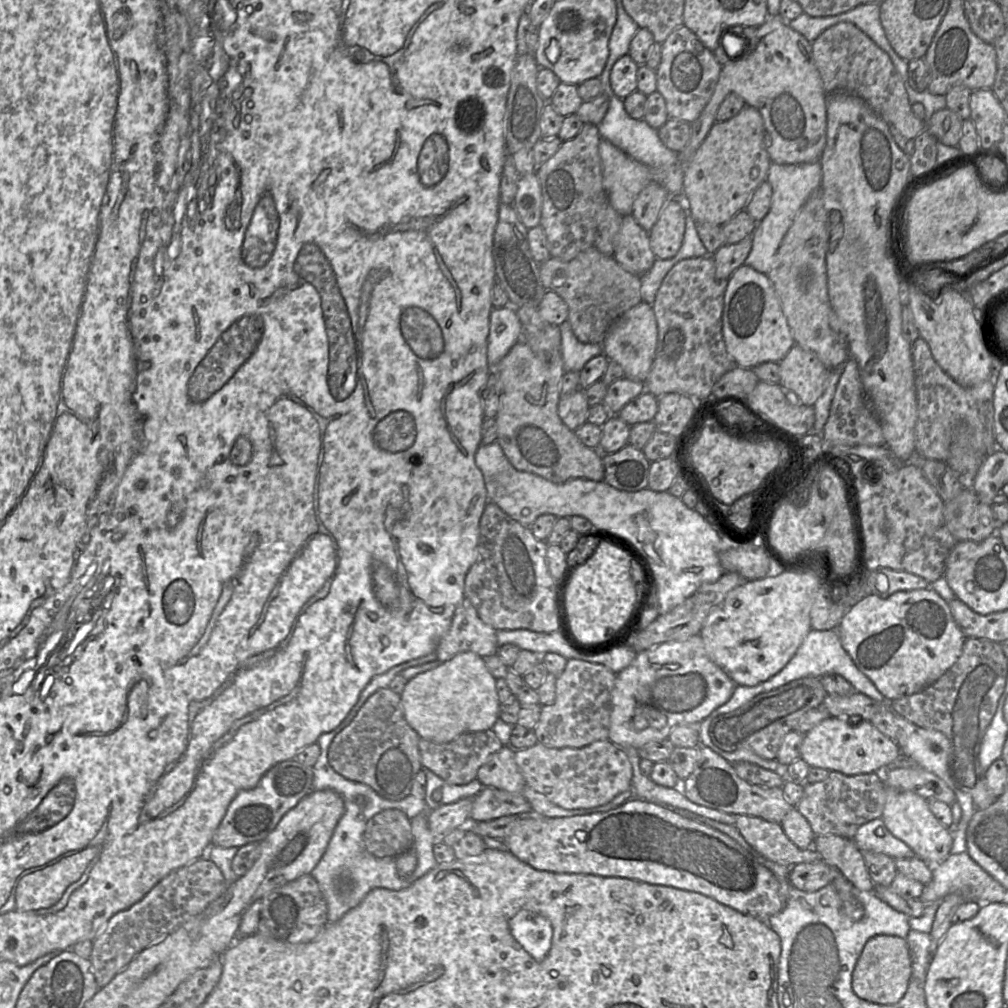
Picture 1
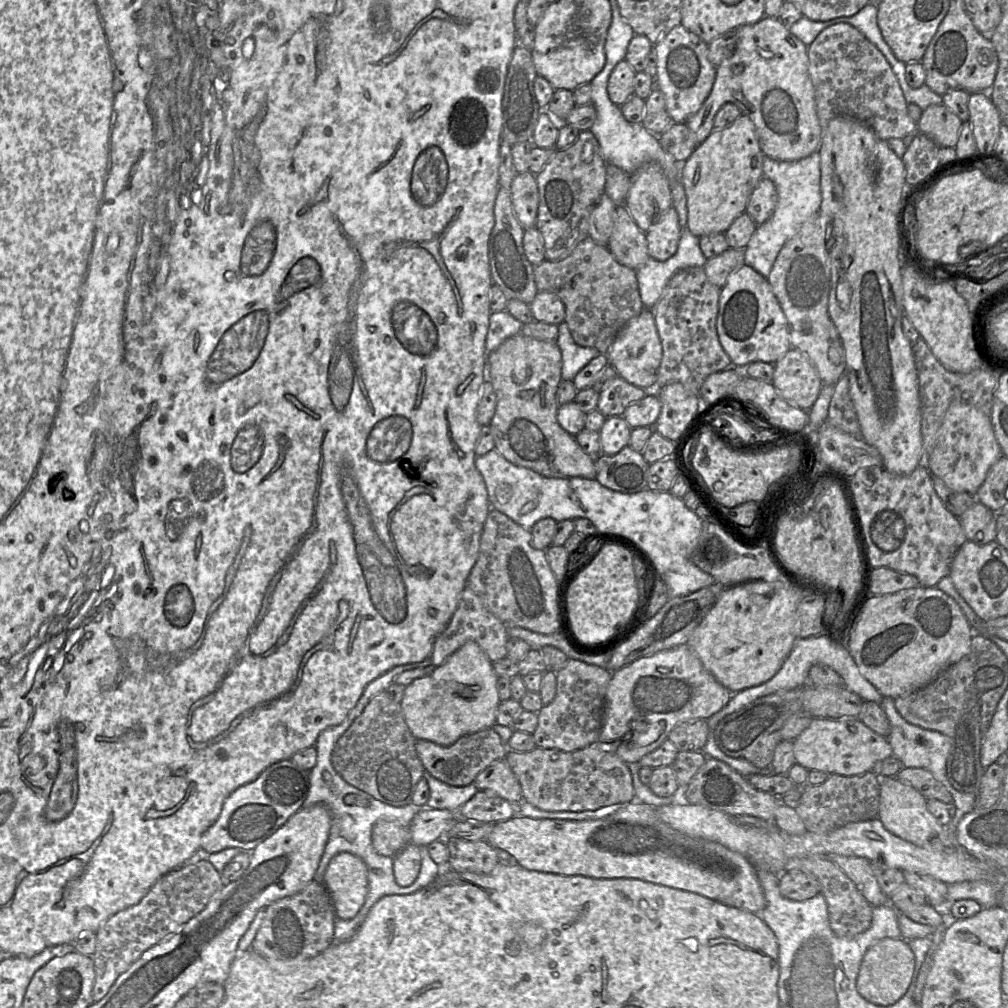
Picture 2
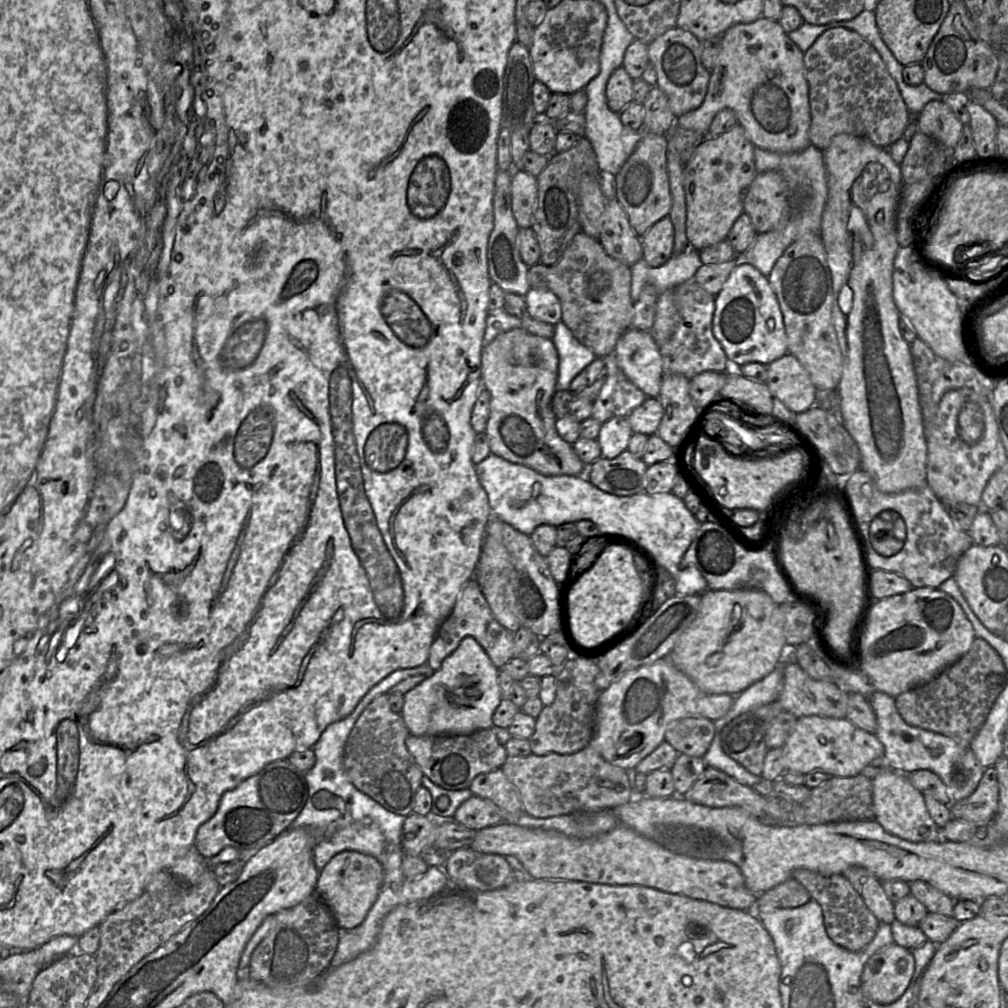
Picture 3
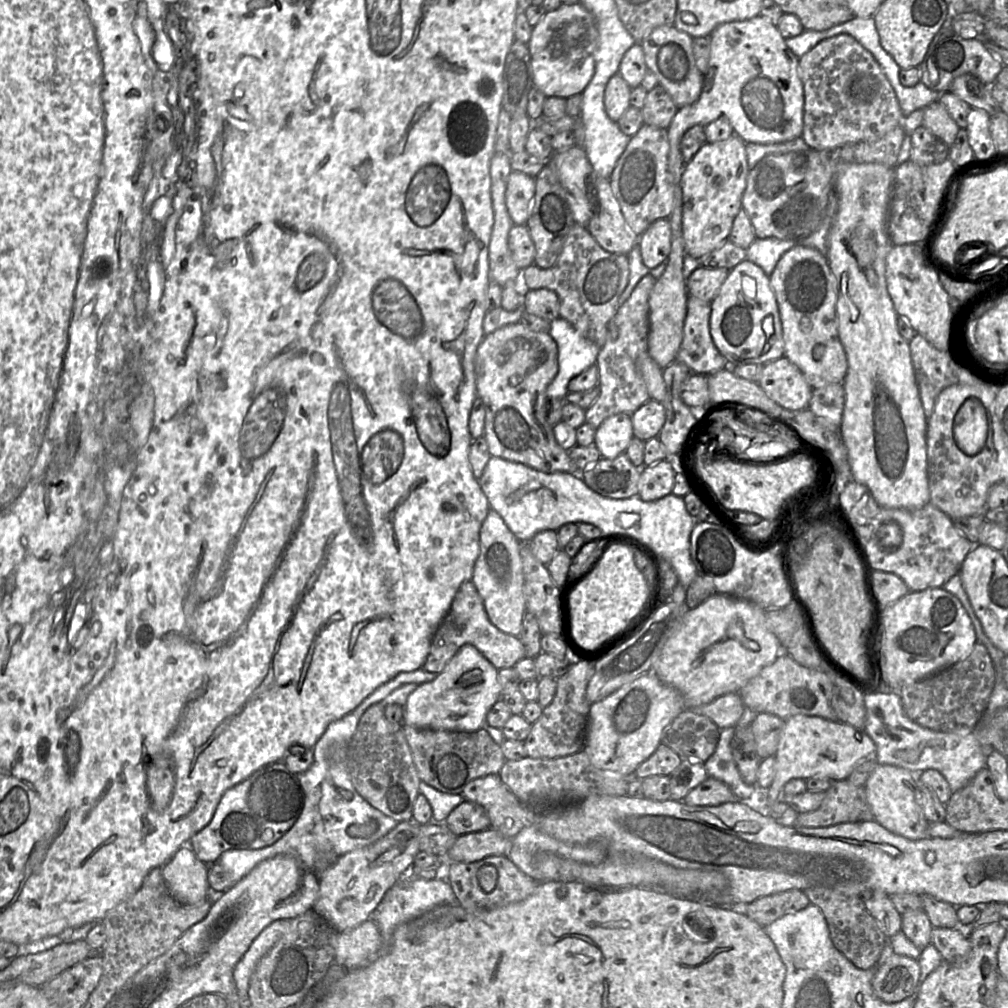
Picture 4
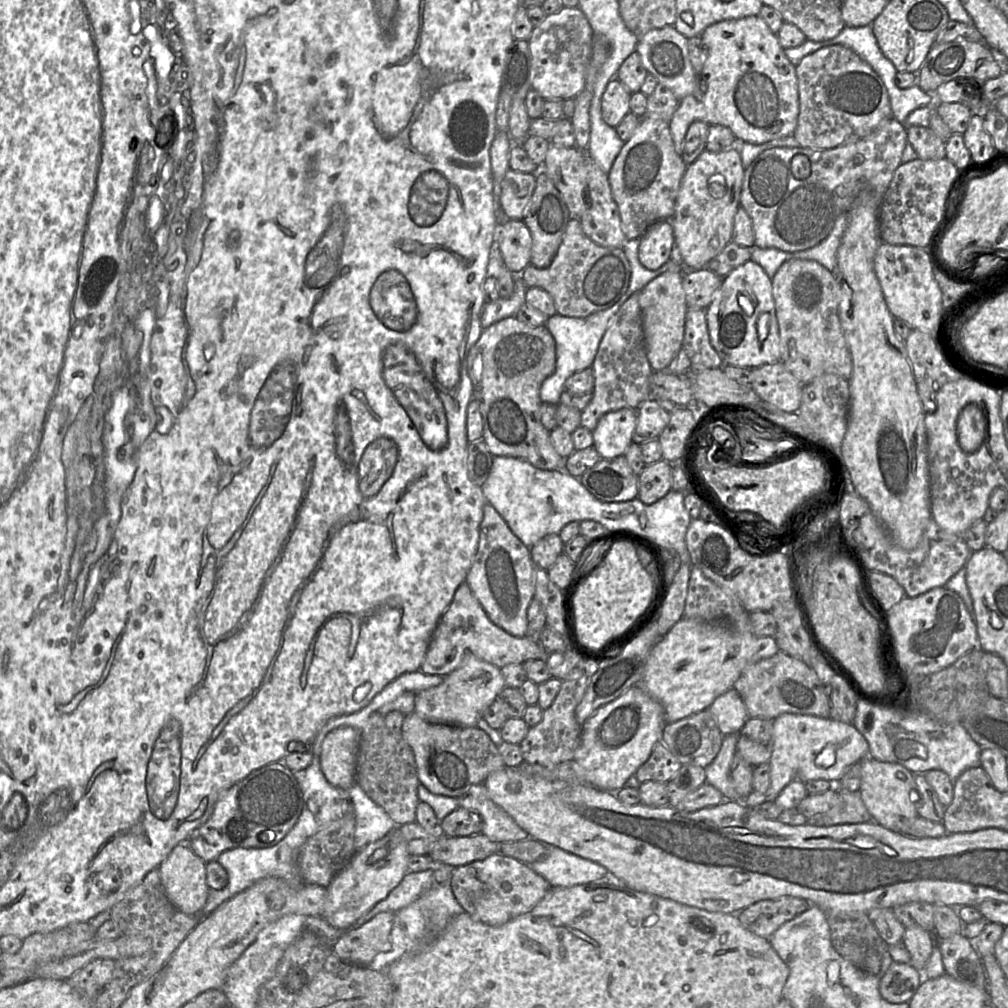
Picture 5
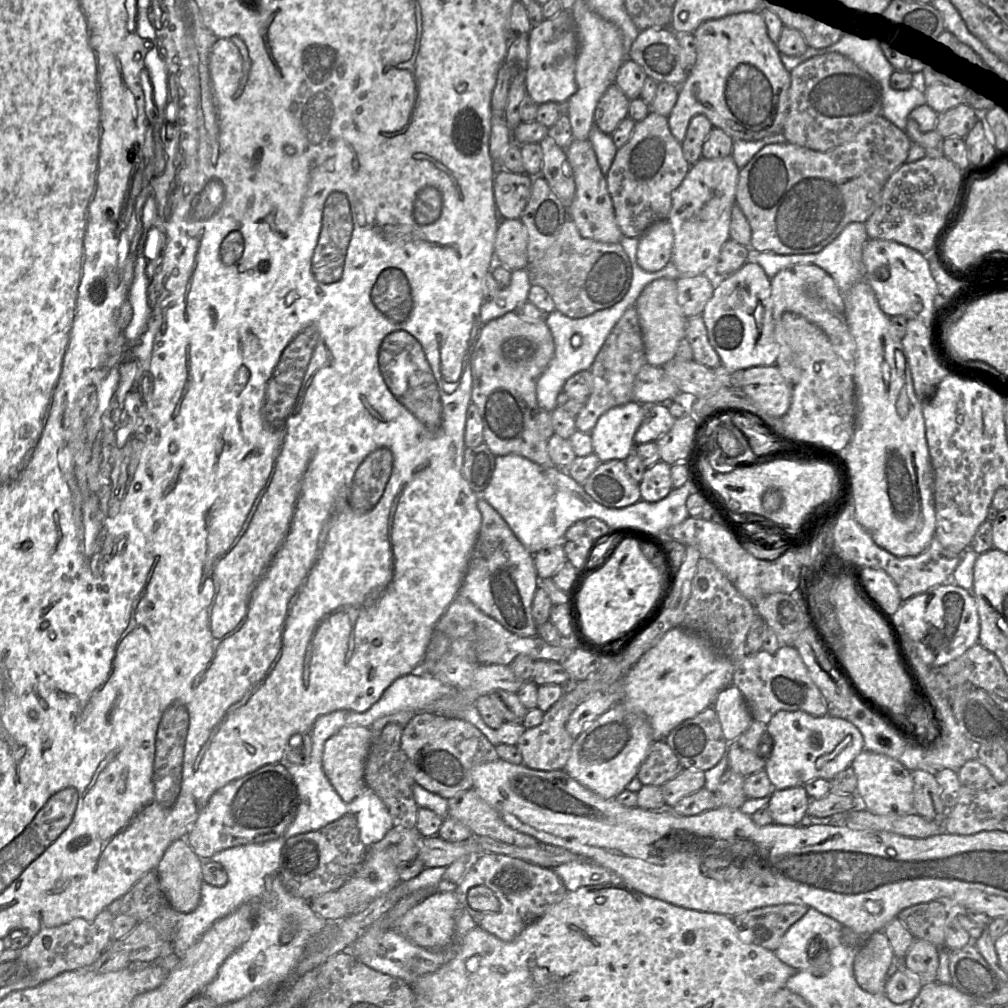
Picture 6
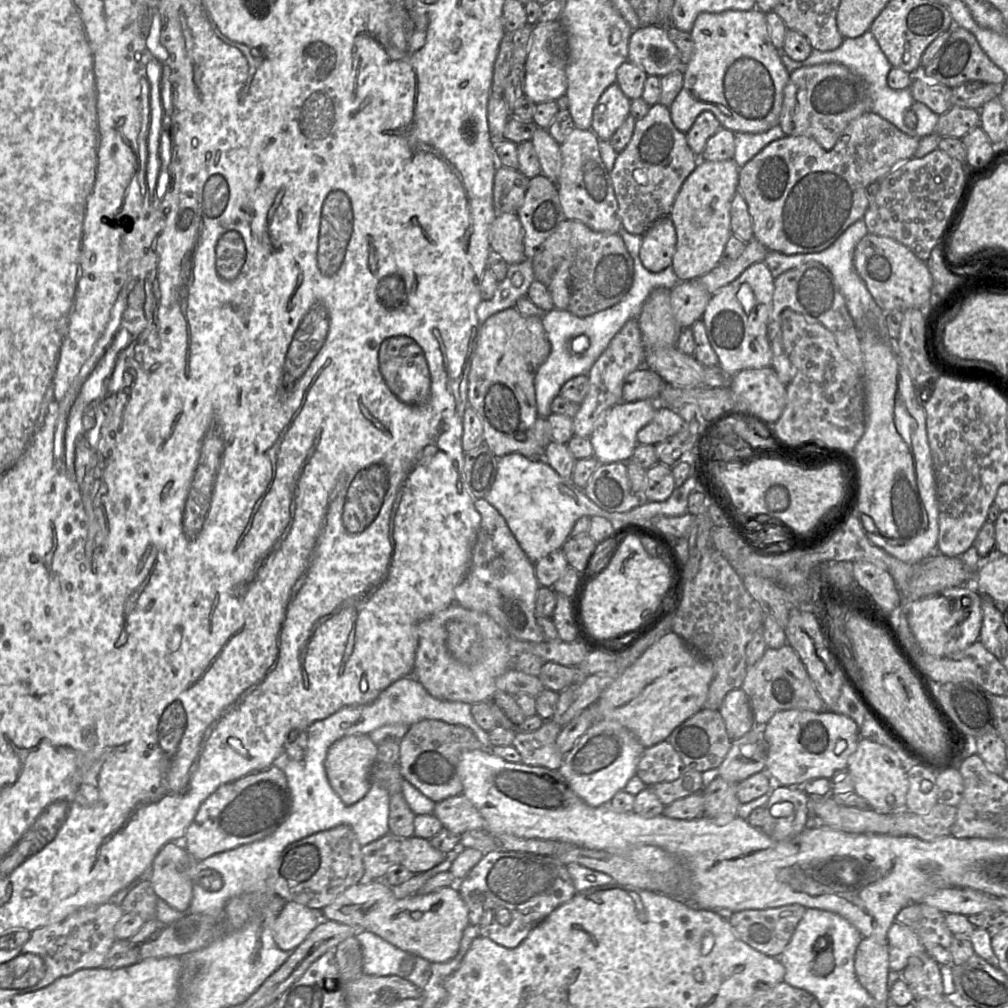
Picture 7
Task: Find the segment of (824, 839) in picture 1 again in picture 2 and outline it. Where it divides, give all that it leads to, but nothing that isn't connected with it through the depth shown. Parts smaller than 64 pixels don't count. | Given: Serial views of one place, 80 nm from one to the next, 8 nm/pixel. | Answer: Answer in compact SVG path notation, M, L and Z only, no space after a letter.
M829 854L827 857L849 877L871 906L891 903L882 891L868 859L840 854Z

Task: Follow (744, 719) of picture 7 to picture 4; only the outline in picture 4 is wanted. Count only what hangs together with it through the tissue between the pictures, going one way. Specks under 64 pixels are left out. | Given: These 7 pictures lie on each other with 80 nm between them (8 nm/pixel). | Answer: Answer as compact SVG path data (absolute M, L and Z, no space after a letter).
M728 693L714 701L694 709L711 719L719 729L735 727L744 712L744 704L739 693Z

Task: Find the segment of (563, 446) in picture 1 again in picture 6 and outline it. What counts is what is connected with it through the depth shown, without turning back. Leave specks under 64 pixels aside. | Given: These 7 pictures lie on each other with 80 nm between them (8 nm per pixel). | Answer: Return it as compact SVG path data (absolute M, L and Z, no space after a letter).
M512 311L482 325L470 359L471 402L477 406L482 419L484 443L495 456L517 454L542 466L552 465L547 440L537 428L536 384L551 362L554 350L553 336L545 321L526 320Z

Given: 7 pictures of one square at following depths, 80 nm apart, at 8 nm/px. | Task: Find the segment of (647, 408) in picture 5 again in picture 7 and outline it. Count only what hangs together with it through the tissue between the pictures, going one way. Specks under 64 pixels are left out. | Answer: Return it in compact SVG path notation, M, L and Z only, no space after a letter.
M656 403L655 415L647 425L638 431L637 441L639 444L656 445L680 432L684 423L685 421L677 410Z

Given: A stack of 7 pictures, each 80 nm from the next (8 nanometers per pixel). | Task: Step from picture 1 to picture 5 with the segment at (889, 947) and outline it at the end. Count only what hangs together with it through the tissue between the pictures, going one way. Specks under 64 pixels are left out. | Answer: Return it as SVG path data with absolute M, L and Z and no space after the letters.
M893 961L879 981L879 991L888 1002L908 1002L920 984L921 971L911 963Z

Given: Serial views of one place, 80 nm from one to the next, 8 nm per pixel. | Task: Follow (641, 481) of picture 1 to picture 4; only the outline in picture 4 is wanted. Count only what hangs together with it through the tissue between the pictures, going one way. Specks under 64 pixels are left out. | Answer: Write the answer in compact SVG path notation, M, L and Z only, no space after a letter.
M626 453L620 454L615 459L600 459L583 472L578 472L585 484L599 495L612 499L625 499L638 496L638 481L640 468L634 466Z

